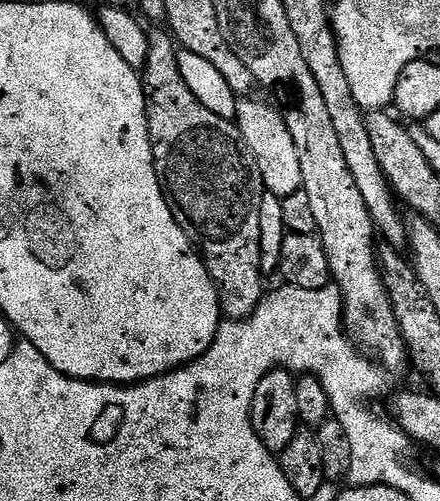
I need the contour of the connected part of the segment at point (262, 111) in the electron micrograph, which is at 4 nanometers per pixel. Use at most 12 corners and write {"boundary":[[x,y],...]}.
{"boundary":[[246,98],[236,123],[266,191],[303,187],[300,152],[273,103]]}

